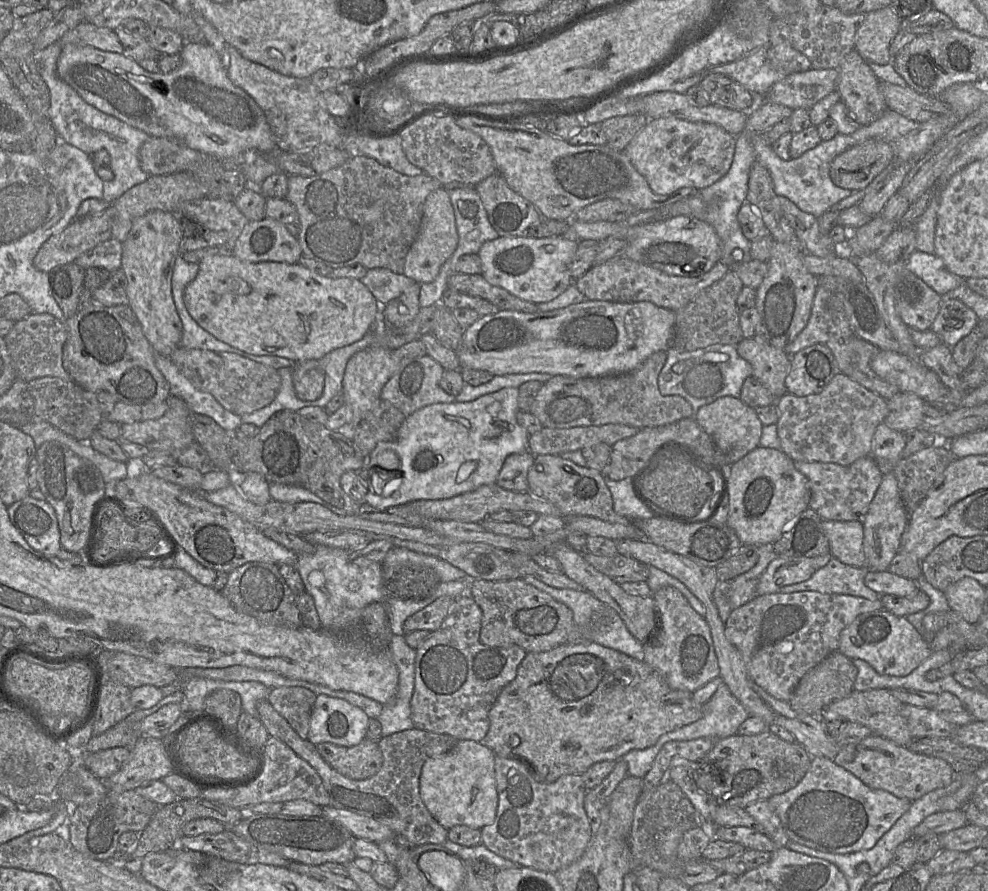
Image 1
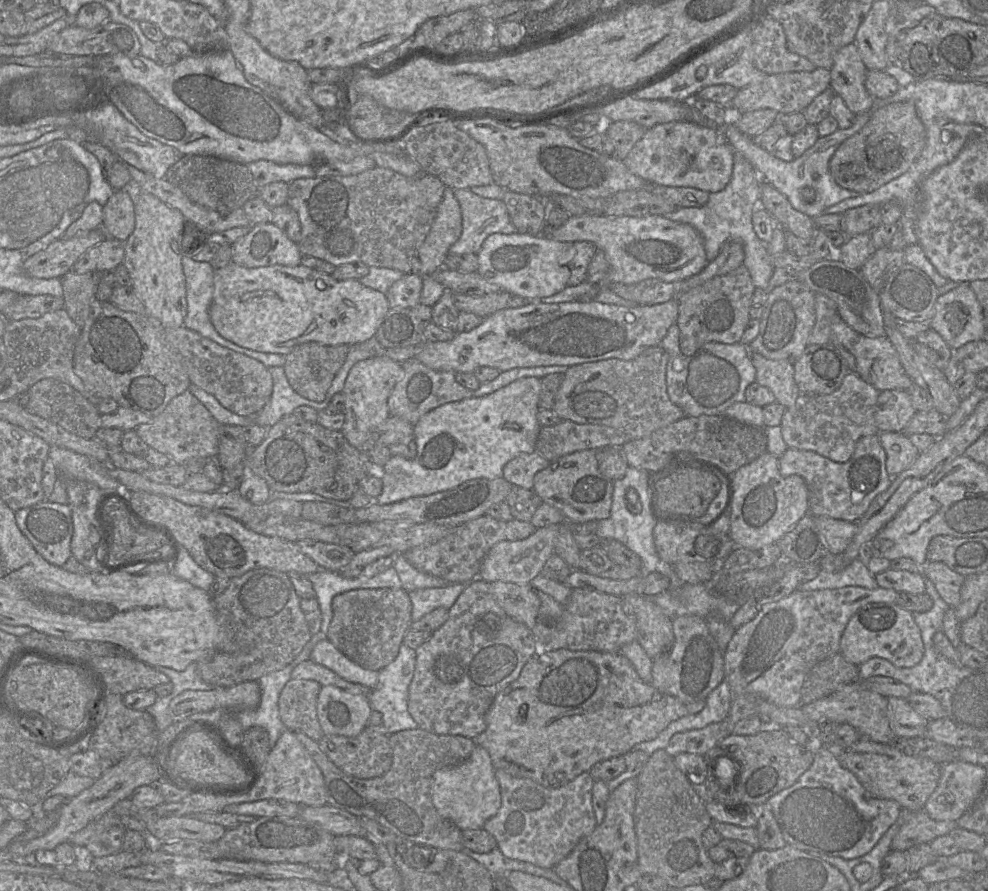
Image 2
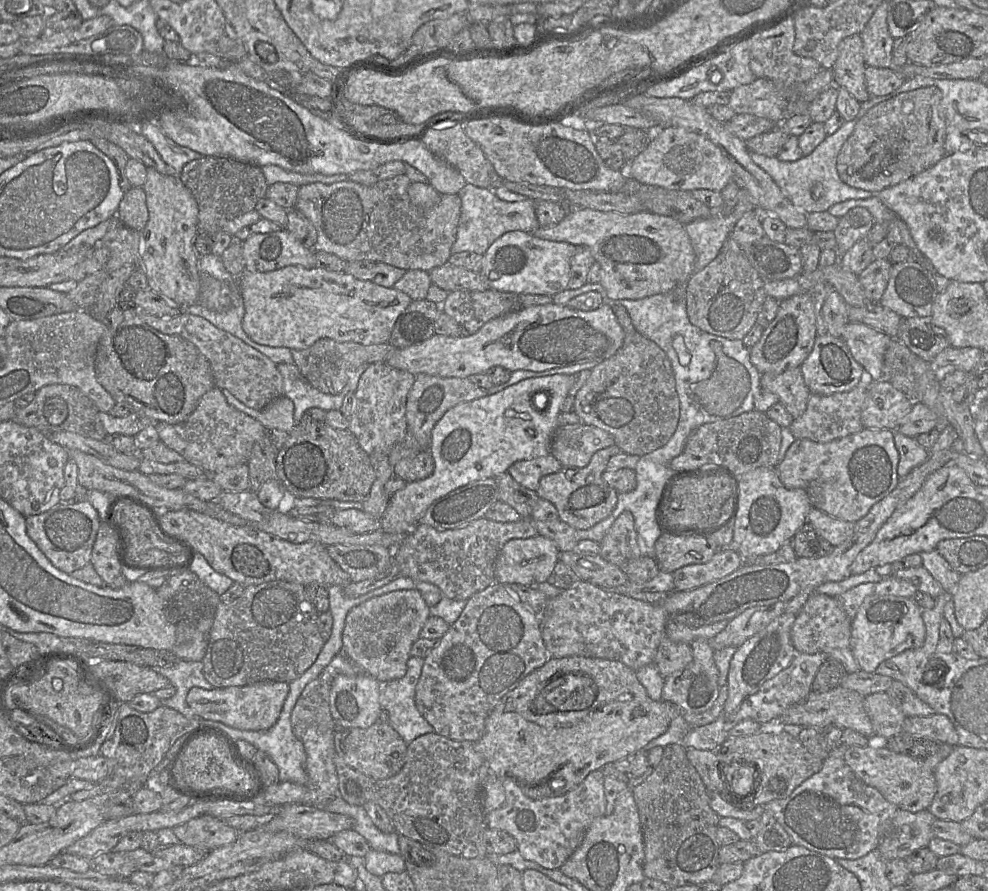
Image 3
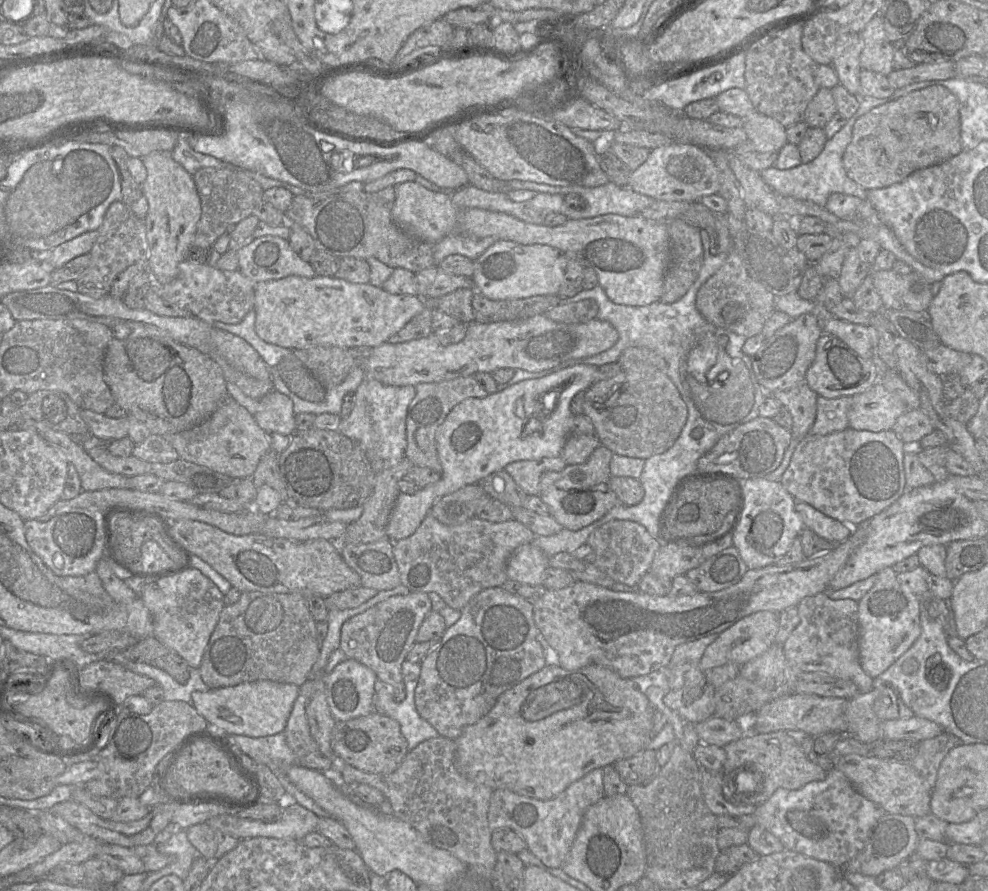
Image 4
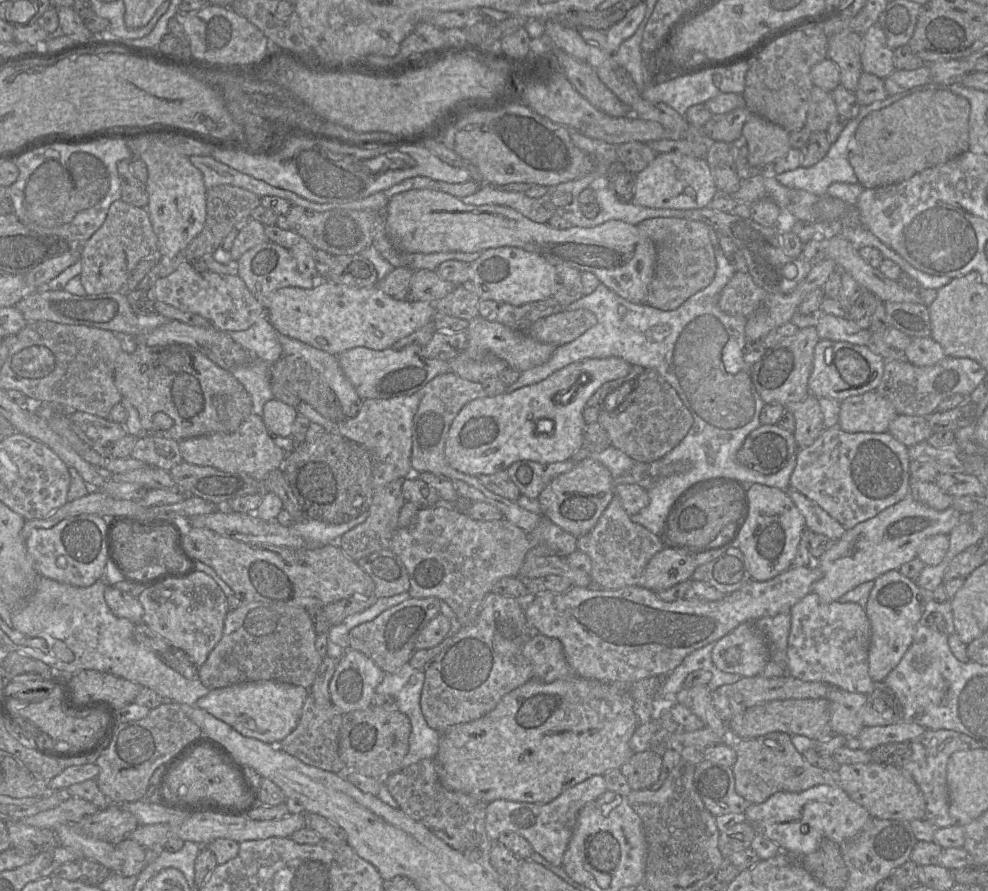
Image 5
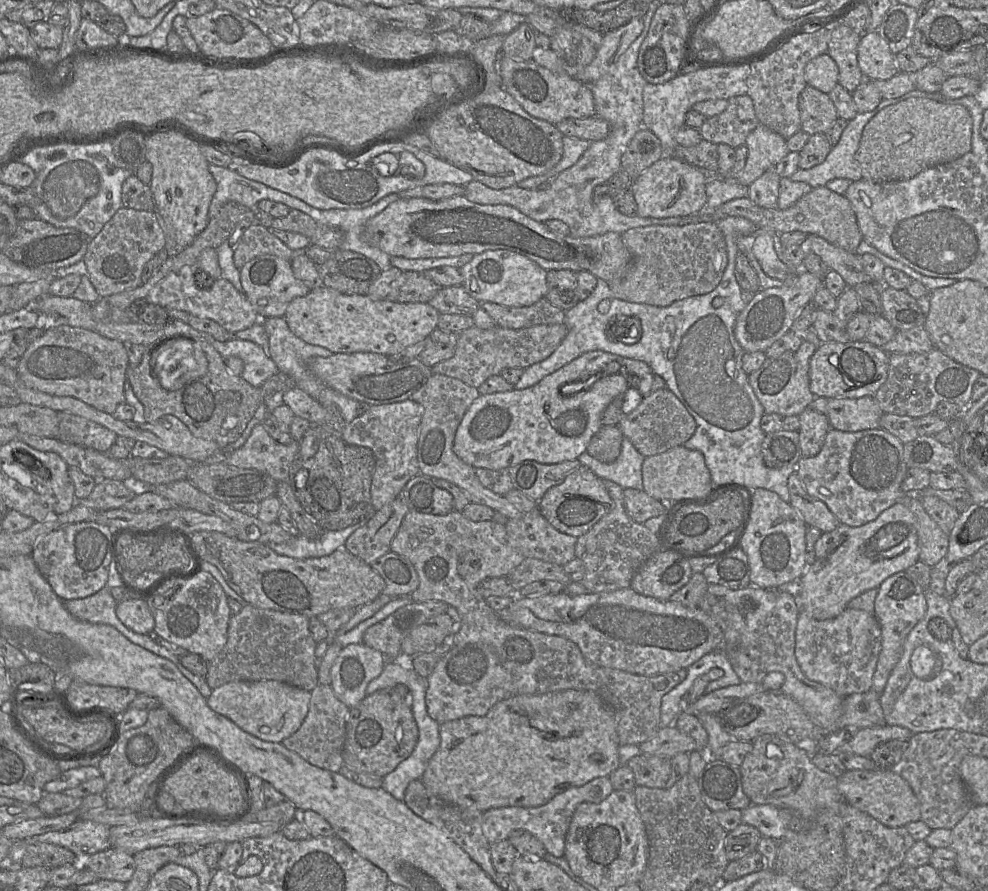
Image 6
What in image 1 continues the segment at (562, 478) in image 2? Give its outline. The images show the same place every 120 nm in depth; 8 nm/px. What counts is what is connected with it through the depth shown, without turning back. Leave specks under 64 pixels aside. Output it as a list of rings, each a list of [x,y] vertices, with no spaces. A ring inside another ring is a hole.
[[[538,455],[528,471],[527,480],[528,492],[534,497],[545,499],[557,506],[564,517],[589,516],[609,523],[620,521],[620,515],[617,515],[613,510],[613,500],[606,485],[606,478],[598,470],[579,466],[571,460],[560,457],[560,455]]]

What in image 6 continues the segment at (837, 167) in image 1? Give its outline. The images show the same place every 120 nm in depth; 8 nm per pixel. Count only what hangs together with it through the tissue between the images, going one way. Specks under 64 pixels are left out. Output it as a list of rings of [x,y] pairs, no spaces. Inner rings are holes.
[[[911,97],[886,106],[865,125],[855,160],[862,171],[862,179],[873,182],[891,182],[911,179],[924,170],[953,162],[971,152],[972,117],[962,105],[930,98]]]

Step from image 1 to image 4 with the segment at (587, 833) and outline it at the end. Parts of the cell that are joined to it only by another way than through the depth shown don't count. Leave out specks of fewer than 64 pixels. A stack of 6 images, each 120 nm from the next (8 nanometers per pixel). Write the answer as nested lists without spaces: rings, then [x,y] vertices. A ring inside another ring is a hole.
[[[602,769],[592,770],[550,800],[536,800],[518,795],[508,789],[497,789],[493,791],[489,802],[489,829],[513,830],[525,841],[527,850],[545,866],[561,868],[580,828],[585,810],[604,796]]]

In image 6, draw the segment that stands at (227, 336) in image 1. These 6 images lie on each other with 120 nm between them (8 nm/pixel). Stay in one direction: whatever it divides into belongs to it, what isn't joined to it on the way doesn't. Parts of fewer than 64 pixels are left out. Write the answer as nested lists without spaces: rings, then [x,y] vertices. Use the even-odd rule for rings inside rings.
[[[322,286],[307,295],[294,298],[288,305],[283,318],[289,329],[308,344],[328,349],[333,354],[372,352],[390,356],[402,352],[408,346],[425,340],[436,328],[440,313],[429,303],[400,303],[376,300],[368,295],[343,294]]]

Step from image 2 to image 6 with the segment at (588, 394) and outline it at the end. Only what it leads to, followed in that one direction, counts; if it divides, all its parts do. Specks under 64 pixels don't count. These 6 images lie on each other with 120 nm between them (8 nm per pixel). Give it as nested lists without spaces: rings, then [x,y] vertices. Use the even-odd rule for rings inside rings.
[[[665,387],[645,396],[635,410],[623,416],[618,427],[646,458],[683,445],[695,433],[696,421],[677,396]]]

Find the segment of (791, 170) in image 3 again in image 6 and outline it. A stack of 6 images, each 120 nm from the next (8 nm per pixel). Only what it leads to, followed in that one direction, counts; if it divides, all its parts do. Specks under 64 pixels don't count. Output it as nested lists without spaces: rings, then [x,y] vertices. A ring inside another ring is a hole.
[[[920,90],[910,91],[900,98],[895,99],[882,99],[880,104],[876,109],[870,112],[858,113],[853,119],[848,122],[848,125],[843,130],[841,137],[836,145],[832,145],[832,149],[827,155],[824,162],[821,164],[814,166],[810,169],[798,169],[795,173],[793,173],[789,178],[792,181],[805,182],[809,184],[812,188],[825,186],[829,181],[837,178],[849,179],[850,181],[858,181],[862,179],[862,171],[858,162],[855,160],[855,153],[859,147],[859,142],[861,139],[861,135],[865,125],[869,122],[869,120],[880,110],[885,108],[886,106],[896,104],[900,101],[906,100],[911,97],[923,97],[930,98],[936,101],[947,101],[947,98],[942,96],[940,92],[928,93]]]

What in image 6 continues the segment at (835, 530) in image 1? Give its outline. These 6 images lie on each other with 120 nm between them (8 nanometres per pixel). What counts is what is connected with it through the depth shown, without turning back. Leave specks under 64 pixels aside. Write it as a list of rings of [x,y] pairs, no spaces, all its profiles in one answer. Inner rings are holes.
[[[797,472],[788,478],[790,505],[799,513],[807,526],[813,526],[822,532],[831,532],[840,522],[821,500],[810,496],[805,490]]]

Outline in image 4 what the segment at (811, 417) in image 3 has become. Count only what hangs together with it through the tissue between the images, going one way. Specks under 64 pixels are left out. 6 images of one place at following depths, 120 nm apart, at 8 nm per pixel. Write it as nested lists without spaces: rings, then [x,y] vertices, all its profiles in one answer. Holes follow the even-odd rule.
[[[818,396],[816,400],[816,417],[809,434],[827,435],[847,429],[849,427],[848,412],[851,405],[851,396],[834,399]]]

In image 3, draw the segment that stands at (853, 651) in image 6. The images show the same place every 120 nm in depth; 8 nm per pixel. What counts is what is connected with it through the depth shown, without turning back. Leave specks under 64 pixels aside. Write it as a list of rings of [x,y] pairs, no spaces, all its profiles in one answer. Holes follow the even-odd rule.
[[[812,593],[796,615],[790,638],[797,651],[806,654],[825,653],[828,659],[839,661],[847,673],[851,674],[860,670],[850,647],[851,628],[852,620],[843,610],[837,598]]]

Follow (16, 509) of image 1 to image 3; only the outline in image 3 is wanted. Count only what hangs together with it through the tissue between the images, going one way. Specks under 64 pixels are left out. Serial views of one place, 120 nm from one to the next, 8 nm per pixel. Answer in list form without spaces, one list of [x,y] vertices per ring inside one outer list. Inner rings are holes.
[[[87,499],[59,502],[50,510],[25,517],[26,532],[54,567],[71,574],[90,563],[93,545],[101,524],[97,510]]]

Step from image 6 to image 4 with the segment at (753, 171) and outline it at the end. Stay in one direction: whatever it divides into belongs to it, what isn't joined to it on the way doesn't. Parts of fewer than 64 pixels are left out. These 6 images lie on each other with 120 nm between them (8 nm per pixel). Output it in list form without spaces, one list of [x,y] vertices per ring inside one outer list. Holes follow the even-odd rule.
[[[755,111],[742,119],[748,139],[760,153],[779,152],[788,142],[786,128],[774,118]]]

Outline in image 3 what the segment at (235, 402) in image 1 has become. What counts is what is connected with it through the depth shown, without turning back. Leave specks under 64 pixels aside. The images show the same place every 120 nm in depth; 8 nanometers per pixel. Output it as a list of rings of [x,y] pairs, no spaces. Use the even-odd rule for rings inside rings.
[[[189,310],[168,318],[142,311],[136,313],[147,325],[167,335],[178,335],[193,343],[209,361],[215,387],[226,389],[247,407],[261,411],[283,393],[283,378],[277,364],[239,338],[221,330]]]

